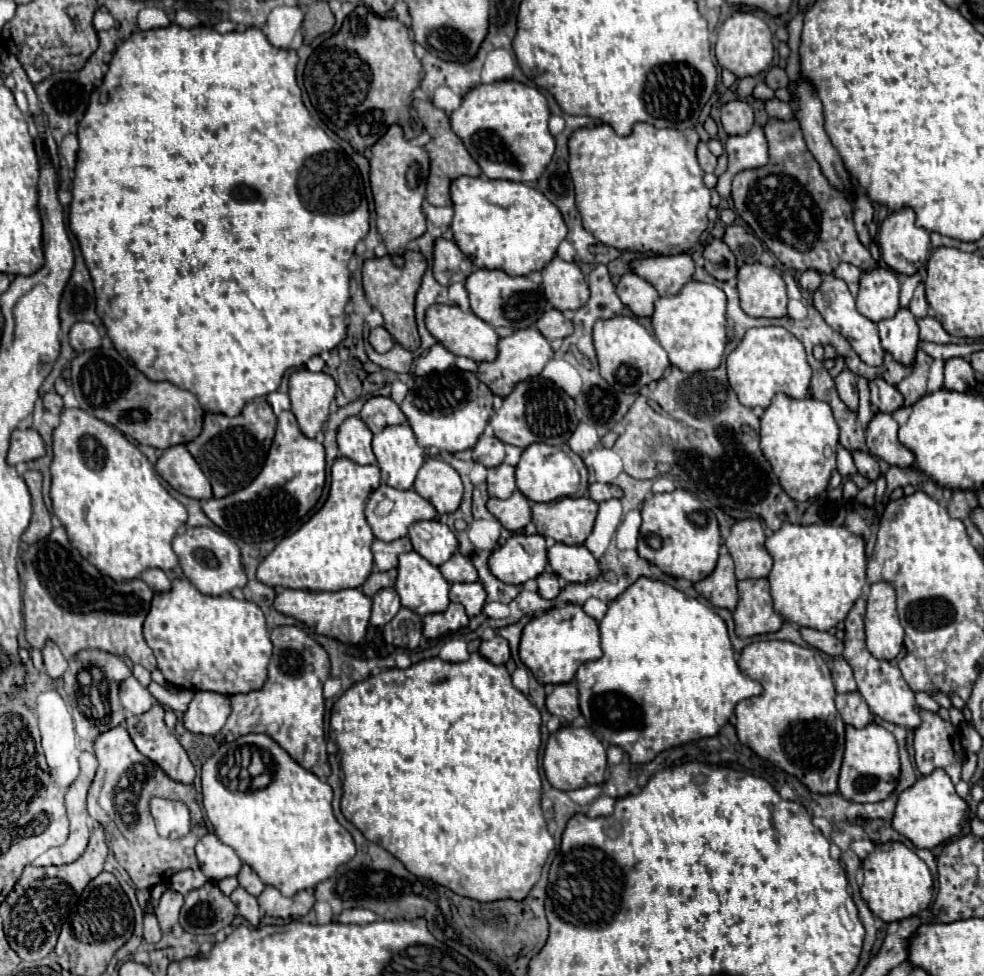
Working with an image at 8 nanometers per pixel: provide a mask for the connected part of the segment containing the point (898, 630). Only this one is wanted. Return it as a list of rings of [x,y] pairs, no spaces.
[[[886,581],[874,583],[864,613],[866,647],[882,661],[892,661],[902,651],[904,629],[896,613],[896,591]]]

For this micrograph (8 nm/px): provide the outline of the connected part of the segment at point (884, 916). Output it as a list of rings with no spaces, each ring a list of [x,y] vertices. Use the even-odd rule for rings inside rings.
[[[888,841],[884,845],[876,845],[876,851],[866,855],[862,859],[862,871],[864,871],[864,881],[860,887],[862,899],[870,907],[870,911],[880,917],[886,923],[892,921],[902,921],[908,917],[914,917],[918,911],[928,909],[932,901],[932,875],[924,861],[910,851],[904,843],[898,841]]]

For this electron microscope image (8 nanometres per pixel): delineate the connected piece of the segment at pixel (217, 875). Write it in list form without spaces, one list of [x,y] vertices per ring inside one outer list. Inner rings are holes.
[[[206,833],[196,845],[196,857],[200,861],[202,873],[210,881],[220,881],[238,875],[242,861],[236,851],[224,845],[214,833]]]

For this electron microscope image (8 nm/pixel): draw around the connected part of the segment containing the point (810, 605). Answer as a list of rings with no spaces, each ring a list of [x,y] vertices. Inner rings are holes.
[[[784,523],[766,539],[774,561],[768,575],[774,609],[782,619],[800,627],[828,631],[846,619],[866,583],[864,539],[846,527]]]

